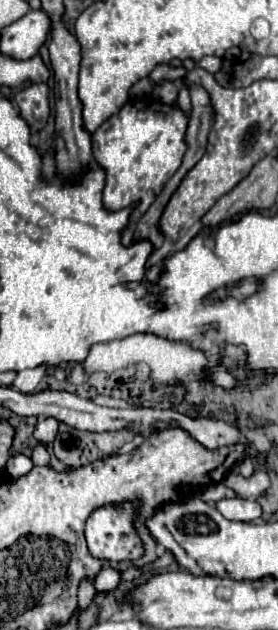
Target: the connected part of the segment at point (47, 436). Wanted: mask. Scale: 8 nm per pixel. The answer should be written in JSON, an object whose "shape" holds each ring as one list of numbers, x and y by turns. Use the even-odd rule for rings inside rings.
{"shape":[[40,418,34,430,34,438,38,442,50,444,56,438,56,432,58,432,58,422,54,418]]}

